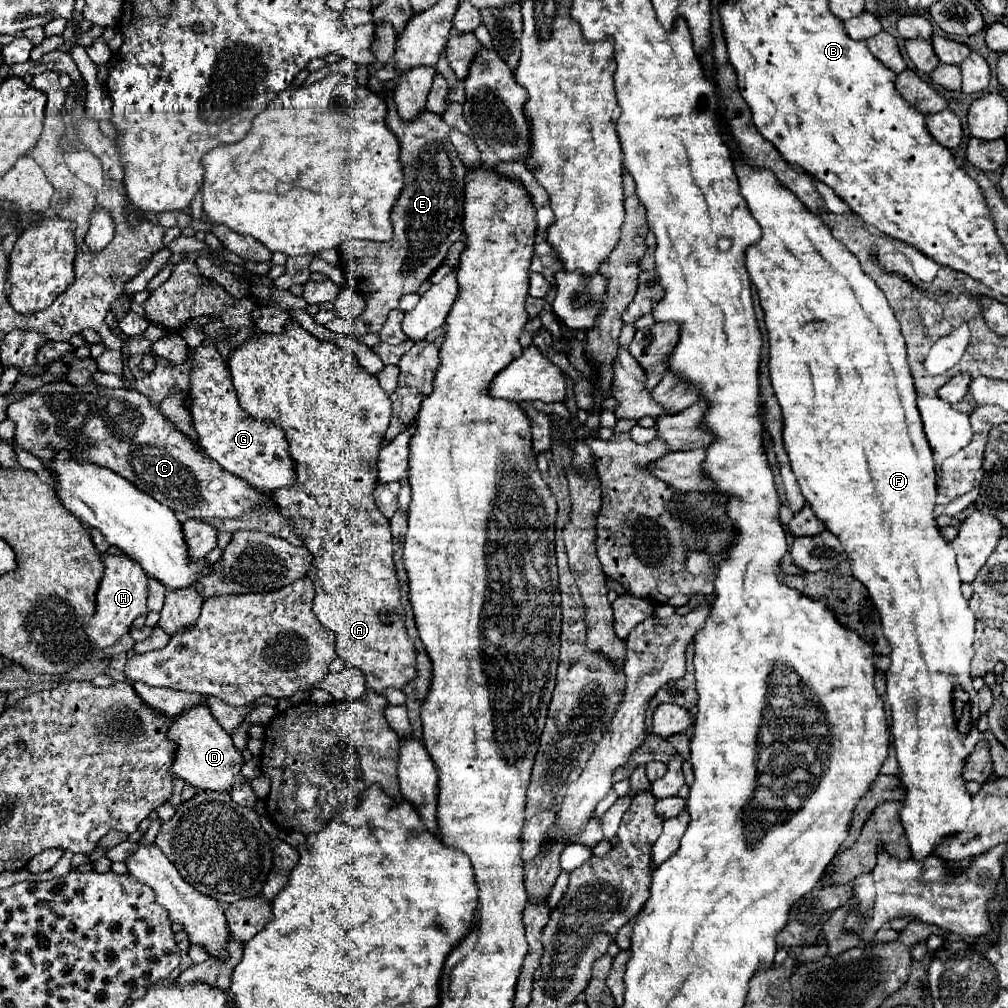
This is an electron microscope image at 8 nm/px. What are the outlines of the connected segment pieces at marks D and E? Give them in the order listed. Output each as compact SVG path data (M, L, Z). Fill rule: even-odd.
M196 706L184 714L180 714L170 728L170 740L178 744L176 760L172 766L172 774L182 778L186 784L198 790L212 792L230 792L234 784L248 784L246 776L242 776L242 752L234 746L230 734L214 720L208 706Z
M392 92L384 96L388 104L388 116L386 124L388 128L398 136L400 140L400 160L404 164L404 190L392 210L392 226L394 226L394 240L392 244L364 244L364 240L348 240L340 246L340 262L346 272L352 272L352 278L356 278L356 286L360 296L366 302L366 308L362 316L354 322L354 338L360 338L370 332L378 332L382 324L386 322L386 316L390 310L398 308L398 300L404 294L418 292L422 282L444 262L448 248L464 240L464 230L462 230L462 216L464 216L464 176L466 176L466 166L458 158L458 152L454 150L448 132L450 126L436 114L422 110L418 118L414 120L402 120L396 112L396 104L392 100Z

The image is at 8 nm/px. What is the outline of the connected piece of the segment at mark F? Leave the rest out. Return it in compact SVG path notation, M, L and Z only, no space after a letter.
M728 126L724 128L724 136L726 136L726 142L730 144L730 150L732 150L732 156L734 156L740 194L746 200L752 216L758 220L758 224L762 228L762 238L758 242L750 244L748 250L746 250L746 268L748 268L752 284L756 286L760 306L764 310L766 330L768 330L768 336L770 336L768 368L770 368L770 380L772 380L774 394L776 394L778 404L782 408L784 448L788 452L792 472L798 478L798 484L802 488L804 498L810 502L810 508L814 510L816 518L826 526L826 530L832 532L834 536L838 536L838 540L842 542L842 546L844 546L844 550L850 558L850 568L852 568L854 578L860 580L866 586L866 590L870 594L870 600L874 602L874 606L880 614L884 636L886 636L886 640L892 648L892 654L890 654L892 664L890 664L890 670L886 674L886 700L892 708L892 736L894 736L894 750L896 750L896 758L898 758L898 766L900 766L898 778L900 778L900 782L904 786L904 792L906 792L906 798L902 800L902 808L900 808L900 822L902 822L902 828L904 828L908 844L910 844L910 854L912 854L910 858L922 862L924 858L928 858L936 850L938 844L942 844L942 840L946 840L946 838L962 832L962 828L966 828L966 820L972 812L972 796L966 788L966 780L962 778L962 772L964 772L966 758L974 752L976 744L980 742L980 730L978 730L980 710L978 710L978 692L972 686L972 676L970 676L970 660L974 656L974 622L976 622L976 618L968 608L968 600L960 592L962 580L958 576L954 550L950 548L950 542L942 536L940 526L934 518L936 472L934 472L932 450L930 450L930 444L928 444L926 434L922 430L922 420L920 420L918 406L916 406L916 390L914 390L914 380L912 380L908 362L906 362L904 338L900 334L900 324L898 324L886 296L876 286L876 282L868 274L862 272L858 258L854 254L850 254L848 248L832 236L830 228L816 214L810 214L810 210L804 208L804 204L788 188L784 188L770 170L752 166L752 164L746 162L744 156L740 156L738 146L734 144L734 136L730 136Z

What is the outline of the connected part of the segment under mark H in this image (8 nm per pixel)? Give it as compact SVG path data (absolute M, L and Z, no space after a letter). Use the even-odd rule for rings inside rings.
M114 554L114 556L104 556L106 572L100 582L98 594L96 594L96 612L94 616L88 616L86 624L86 634L90 642L94 642L96 648L108 648L118 642L120 636L124 636L132 622L138 616L148 614L146 606L146 596L148 596L148 576L144 574L142 566L138 566L136 560L130 560L126 554Z

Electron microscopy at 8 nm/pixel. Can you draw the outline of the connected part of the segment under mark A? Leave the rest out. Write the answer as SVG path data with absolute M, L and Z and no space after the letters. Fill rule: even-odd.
M288 322L284 326L284 332L280 334L252 334L242 346L238 346L236 350L232 350L228 354L228 366L234 378L234 388L238 392L240 404L242 408L248 410L248 414L252 418L266 418L272 420L276 426L280 426L286 434L286 440L290 444L290 454L296 462L296 472L298 472L298 480L292 488L282 488L272 492L272 500L274 504L280 508L280 514L292 524L294 532L306 542L306 548L312 552L314 562L310 566L308 578L314 582L316 586L316 596L314 596L314 614L316 618L324 624L324 628L332 630L336 636L336 658L340 658L346 668L358 668L364 676L366 676L366 688L374 690L374 692L384 692L386 688L398 688L404 690L406 684L410 680L416 678L418 668L416 668L416 648L414 642L410 640L410 636L406 634L406 616L400 612L402 610L402 598L400 598L400 586L398 586L398 576L396 576L396 568L394 568L394 550L392 550L392 534L390 534L390 524L388 518L376 508L374 498L372 498L372 490L376 488L376 462L378 462L378 452L380 452L380 444L384 440L384 432L390 424L390 398L388 394L380 388L376 376L372 376L370 372L366 372L354 354L346 352L344 348L332 344L332 342L320 342L318 338L314 338L310 332L306 332L298 322Z

